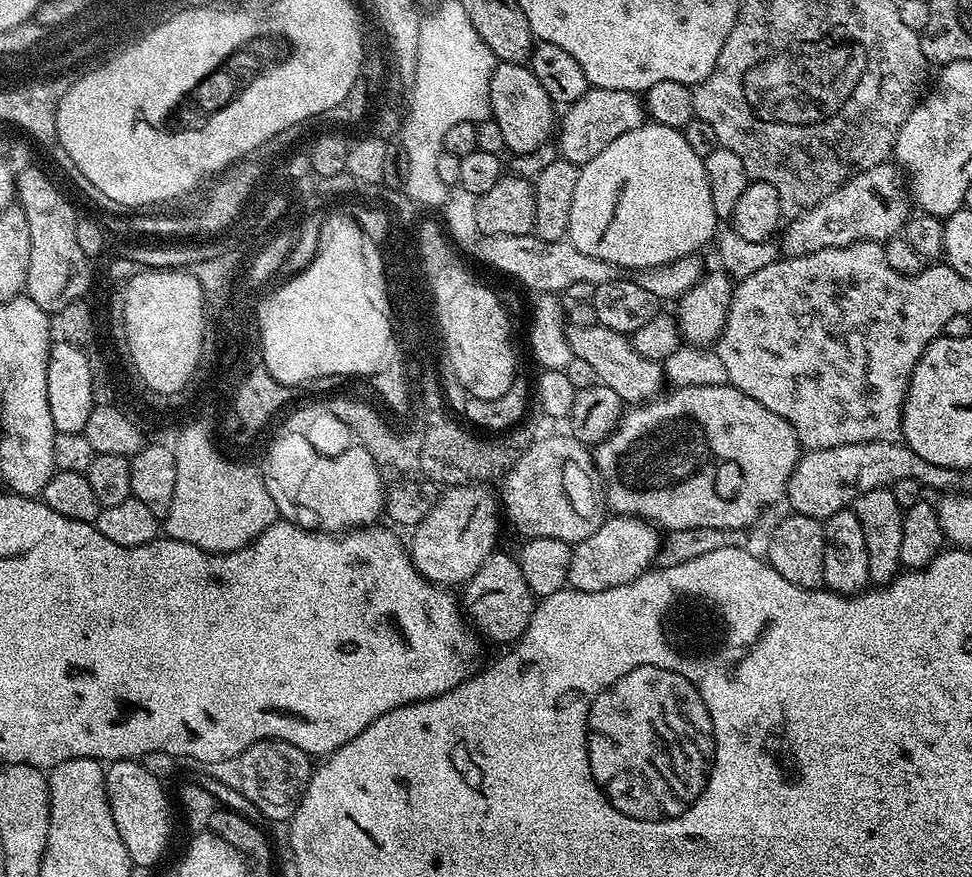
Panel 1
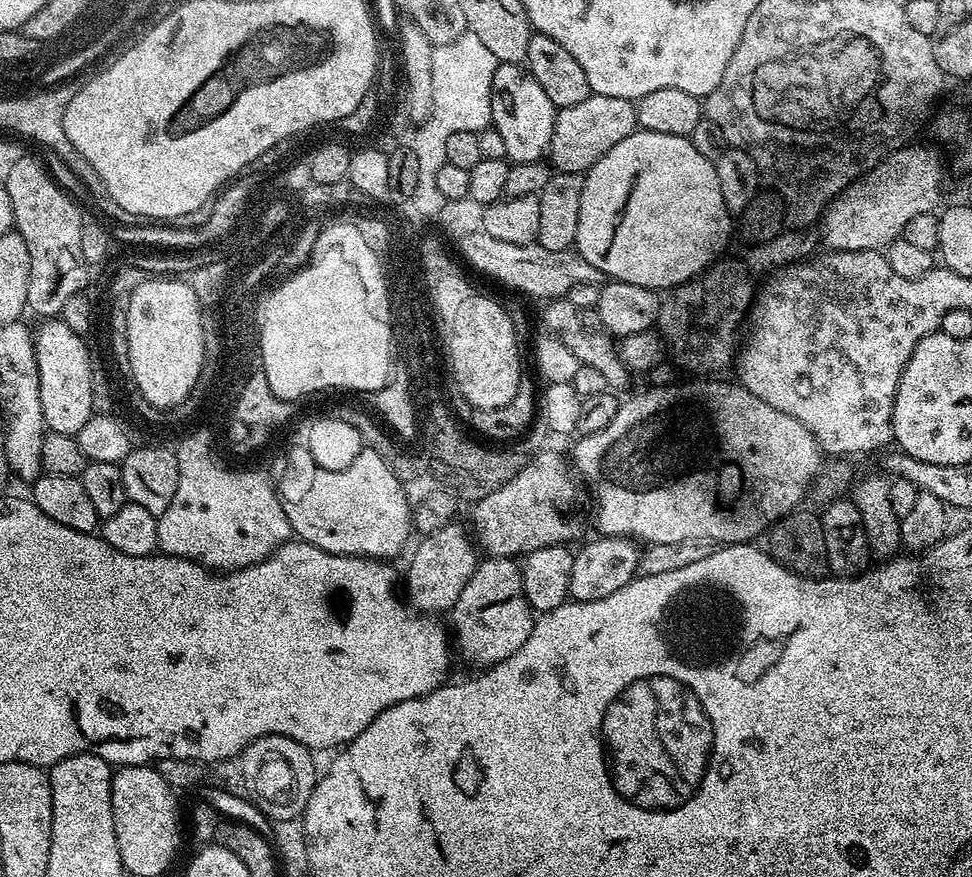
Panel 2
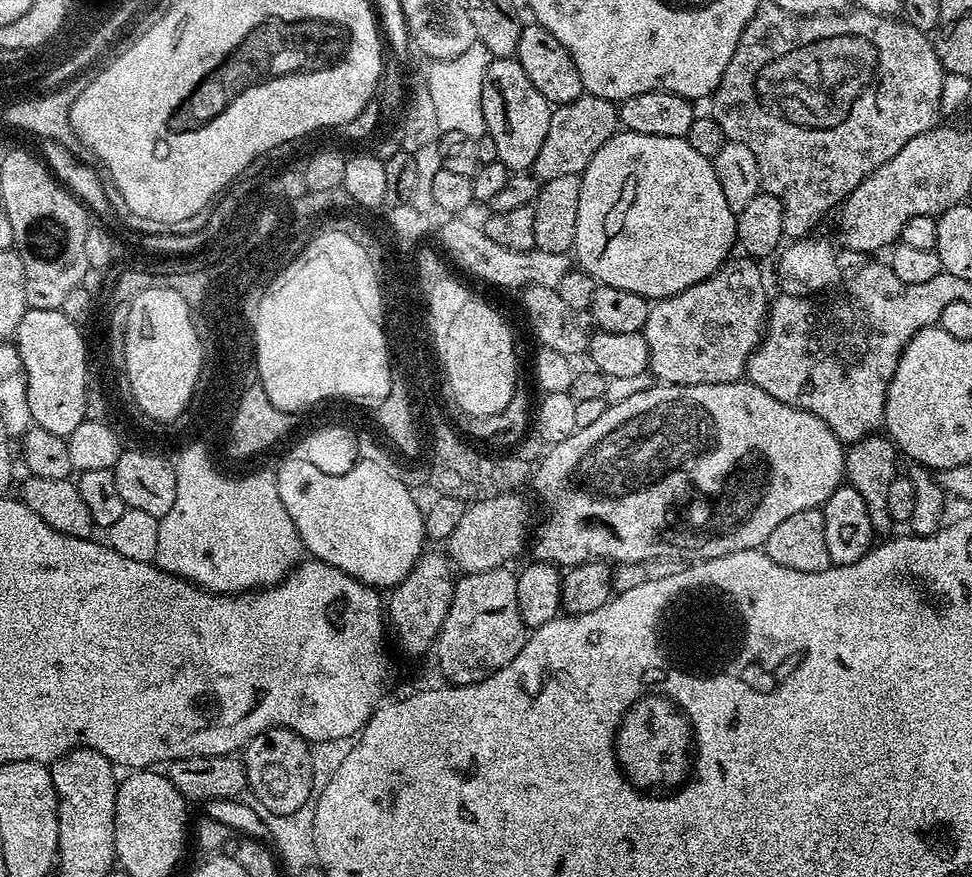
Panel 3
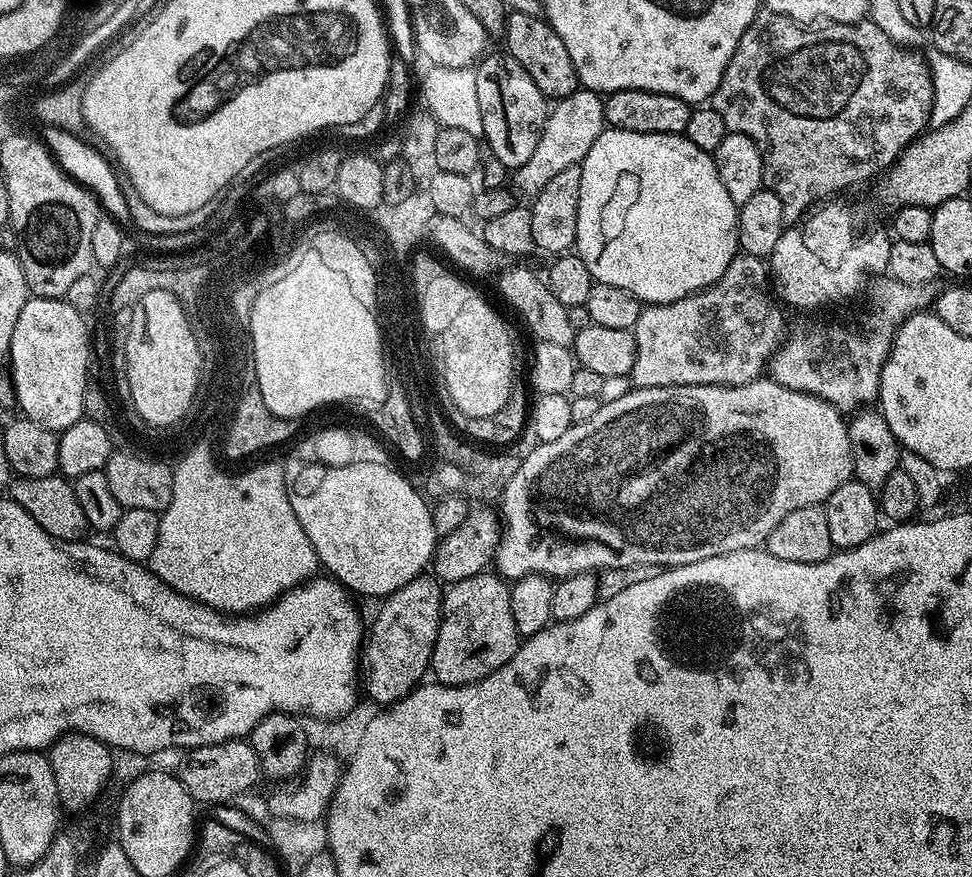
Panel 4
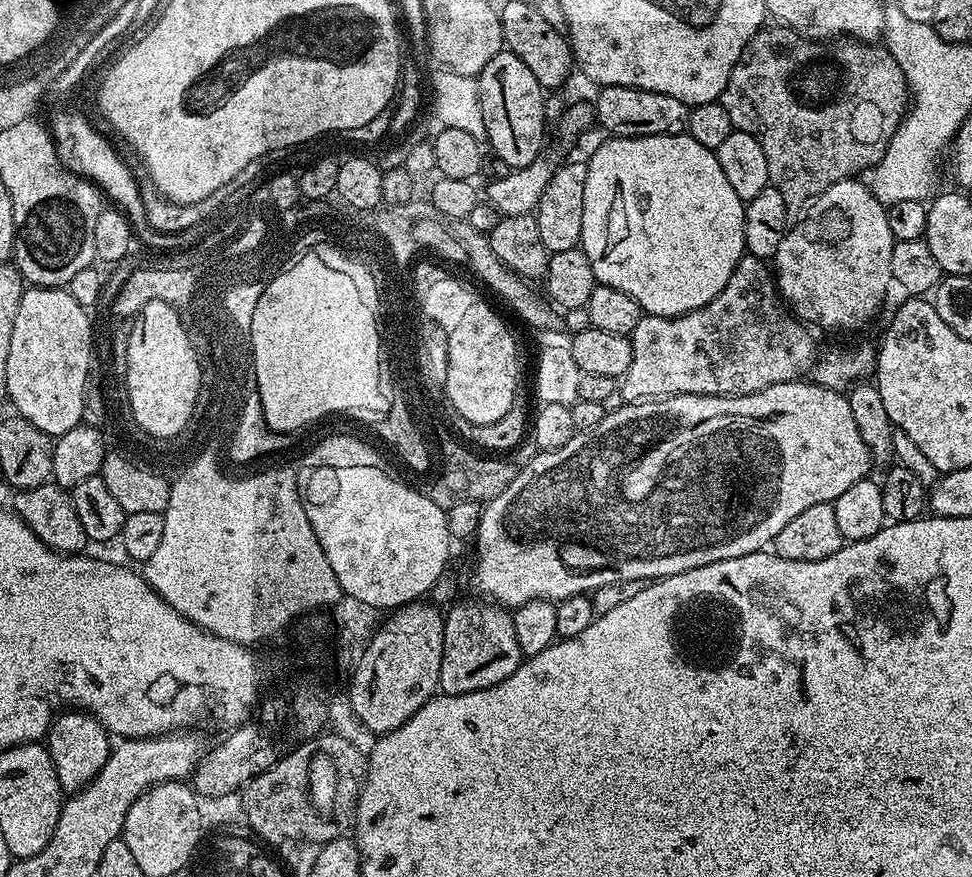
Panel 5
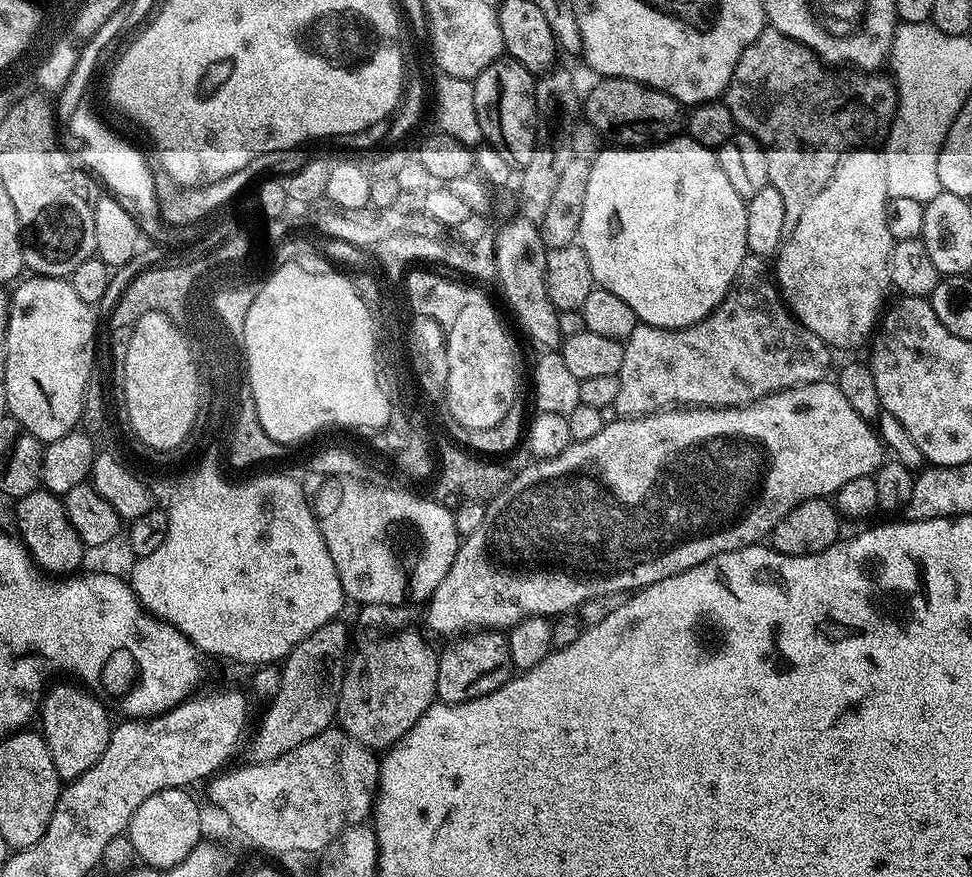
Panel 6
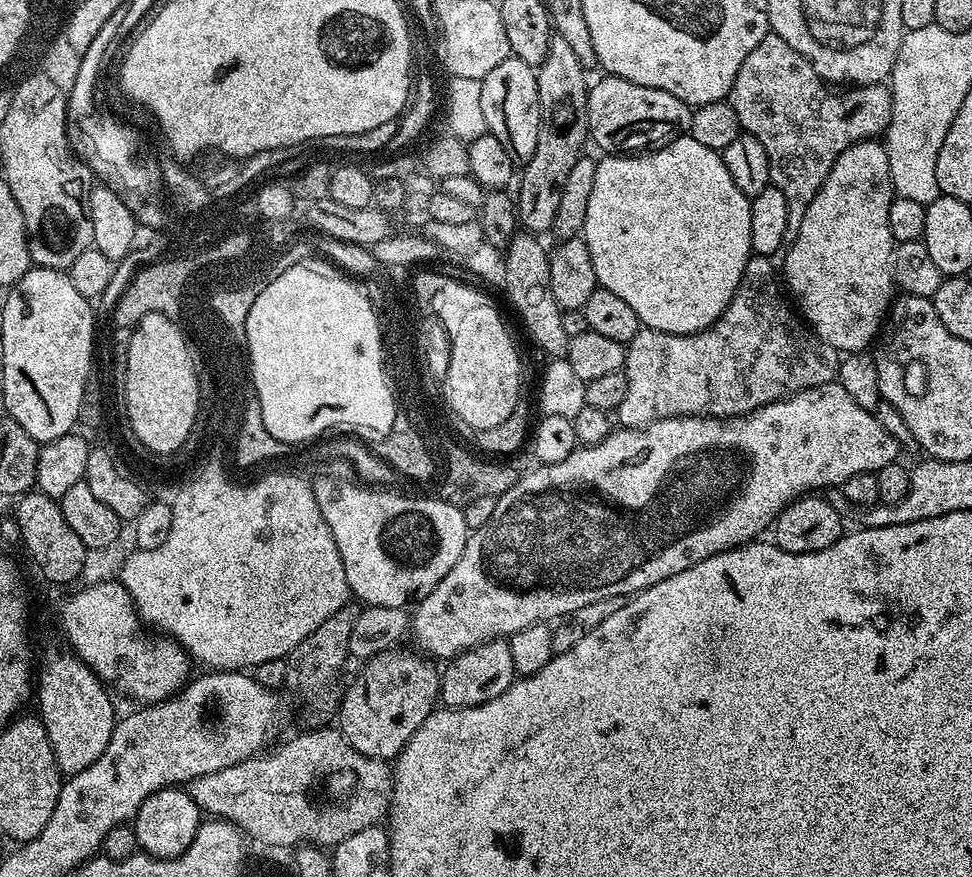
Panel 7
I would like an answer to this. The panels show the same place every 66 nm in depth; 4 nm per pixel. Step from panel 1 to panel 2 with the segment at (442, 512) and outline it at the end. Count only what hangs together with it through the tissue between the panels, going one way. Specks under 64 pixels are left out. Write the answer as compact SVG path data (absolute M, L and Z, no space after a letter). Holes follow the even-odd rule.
M451 522L442 526L432 535L425 535L417 546L412 561L408 564L408 596L406 600L415 611L421 614L447 613L458 602L458 594L462 594L462 586L470 582L478 563L477 545L470 535L469 529L459 522Z

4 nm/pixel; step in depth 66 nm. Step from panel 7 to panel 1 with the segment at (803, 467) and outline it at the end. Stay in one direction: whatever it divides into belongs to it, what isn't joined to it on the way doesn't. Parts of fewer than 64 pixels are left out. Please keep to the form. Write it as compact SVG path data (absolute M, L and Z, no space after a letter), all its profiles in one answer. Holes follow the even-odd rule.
M727 382L680 386L666 395L625 411L614 431L595 445L596 469L604 482L607 507L613 513L647 520L665 533L692 532L695 528L736 532L750 527L767 504L785 499L792 471L802 455L800 439L790 422Z

